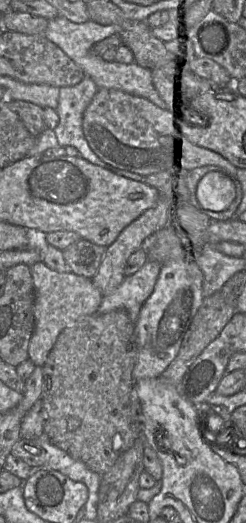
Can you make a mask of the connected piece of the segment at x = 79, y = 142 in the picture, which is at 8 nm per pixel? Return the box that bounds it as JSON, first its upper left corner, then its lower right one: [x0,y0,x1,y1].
[53,76,144,182]

